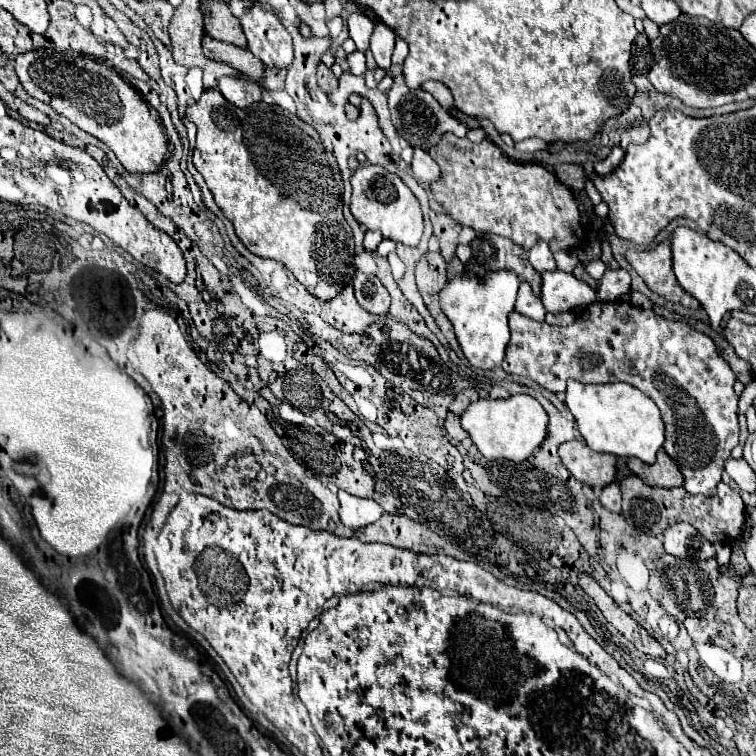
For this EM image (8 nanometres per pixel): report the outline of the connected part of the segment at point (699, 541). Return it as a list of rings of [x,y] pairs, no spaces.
[[[686,522],[666,528],[666,532],[662,534],[662,542],[666,552],[678,558],[700,562],[700,560],[710,560],[716,556],[714,546],[704,536],[700,536],[694,526]]]

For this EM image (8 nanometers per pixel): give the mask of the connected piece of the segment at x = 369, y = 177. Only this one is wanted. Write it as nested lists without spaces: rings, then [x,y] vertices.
[[[360,166],[352,174],[352,216],[368,230],[382,232],[384,238],[416,246],[422,238],[422,210],[410,188],[382,166]]]

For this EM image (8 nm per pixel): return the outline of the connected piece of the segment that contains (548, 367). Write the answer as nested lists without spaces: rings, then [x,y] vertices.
[[[594,302],[570,326],[550,326],[546,322],[536,322],[528,316],[512,312],[510,332],[512,338],[502,362],[502,368],[508,374],[524,376],[556,394],[564,392],[566,380],[572,378],[584,384],[626,382],[650,396],[660,408],[662,420],[666,424],[664,452],[680,468],[686,492],[704,496],[716,494],[716,486],[722,480],[724,462],[738,444],[738,396],[732,390],[736,376],[728,362],[718,354],[712,338],[690,328],[686,322],[666,320],[652,310],[642,310],[630,306],[628,302]]]

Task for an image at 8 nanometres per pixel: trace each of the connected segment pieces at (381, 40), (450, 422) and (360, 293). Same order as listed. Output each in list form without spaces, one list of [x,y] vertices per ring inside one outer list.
[[[386,24],[376,26],[372,40],[370,40],[370,50],[374,54],[378,67],[384,70],[388,70],[392,65],[391,56],[392,50],[394,50],[394,40],[396,40],[394,30],[390,30]]]
[[[452,412],[446,416],[444,428],[446,428],[446,432],[448,432],[454,440],[458,440],[458,442],[462,442],[462,440],[468,438],[468,434],[466,434],[466,432],[462,430],[462,426],[460,426],[460,416],[456,416],[456,414],[452,414]]]
[[[356,274],[354,282],[354,292],[362,308],[366,308],[372,314],[386,314],[390,308],[390,294],[382,286],[382,282],[376,276],[366,276],[366,274]]]

